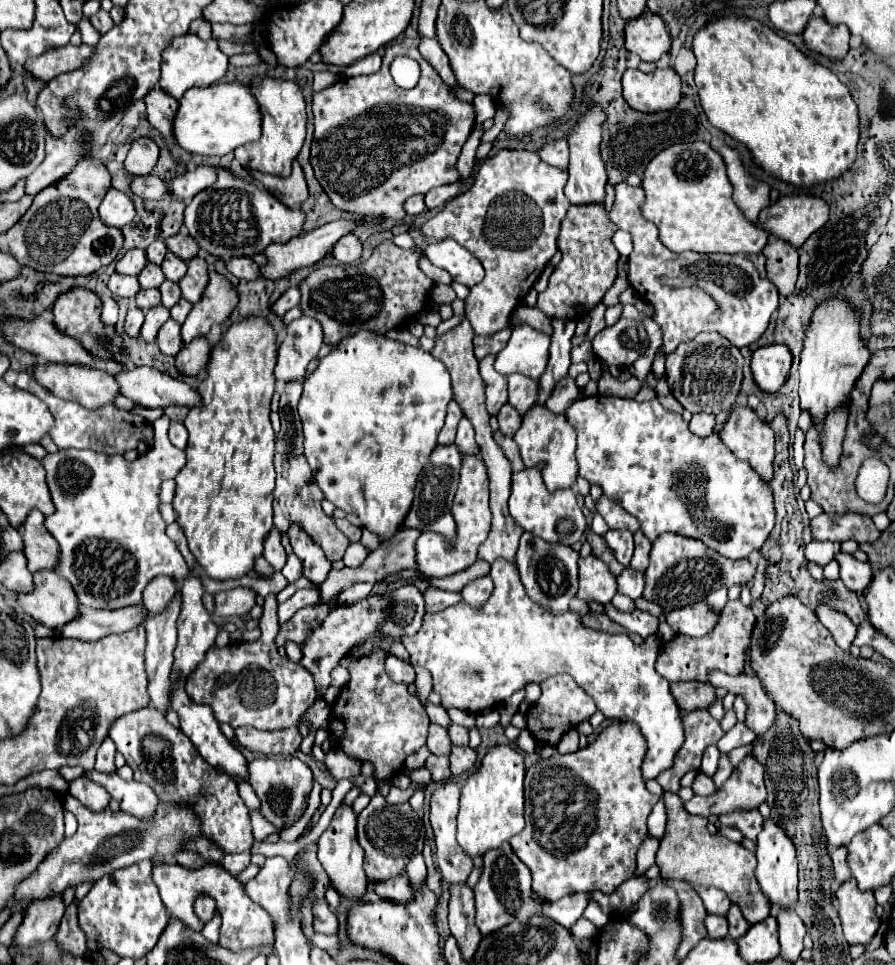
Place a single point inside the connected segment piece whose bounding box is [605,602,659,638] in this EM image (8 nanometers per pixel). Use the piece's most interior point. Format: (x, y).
(643, 623)

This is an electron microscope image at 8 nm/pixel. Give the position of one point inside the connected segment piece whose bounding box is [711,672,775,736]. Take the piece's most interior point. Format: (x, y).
(760, 708)

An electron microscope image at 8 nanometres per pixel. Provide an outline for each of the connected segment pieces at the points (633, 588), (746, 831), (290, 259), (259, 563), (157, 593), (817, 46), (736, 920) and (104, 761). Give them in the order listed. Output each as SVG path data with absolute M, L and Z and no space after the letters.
M625 568L619 576L617 576L617 586L619 592L627 594L629 598L639 598L643 592L643 572L633 570L633 568Z
M753 808L753 810L733 810L733 812L729 812L729 814L719 816L719 824L721 824L721 826L735 828L735 830L739 830L745 838L749 838L749 840L755 840L755 838L757 838L757 834L759 834L761 828L763 828L763 822L765 822L765 820L761 818L761 814L759 814L757 808Z
M335 220L335 222L329 222L329 224L321 226L321 228L315 228L311 232L299 234L299 236L291 238L285 244L269 244L269 248L265 248L267 264L259 266L261 278L277 280L277 278L285 278L285 276L293 274L299 268L311 268L311 266L315 266L319 260L323 260L327 254L331 254L333 246L339 242L341 236L345 236L347 232L353 232L355 224L357 224L355 220Z
M259 556L259 558L255 558L255 566L253 566L253 570L263 578L263 580L269 580L271 578L271 574L275 572L269 564L267 564L267 560L263 558L263 556Z
M157 576L155 580L151 580L151 584L147 584L143 592L143 606L149 610L149 614L159 614L167 608L167 604L175 598L175 594L177 594L175 580Z
M813 16L803 32L809 50L831 58L843 58L849 52L849 28L829 24L825 16Z
M731 904L729 912L727 912L727 920L729 920L729 936L733 940L739 940L749 930L749 924L745 922L745 918L743 918L737 904Z
M111 738L103 740L103 744L99 746L97 750L97 762L95 762L95 770L99 772L115 772L115 764L113 764L113 758L115 758L115 744Z

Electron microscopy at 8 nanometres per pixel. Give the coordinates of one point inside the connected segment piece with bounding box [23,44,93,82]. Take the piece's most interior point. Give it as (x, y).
(54, 61)

